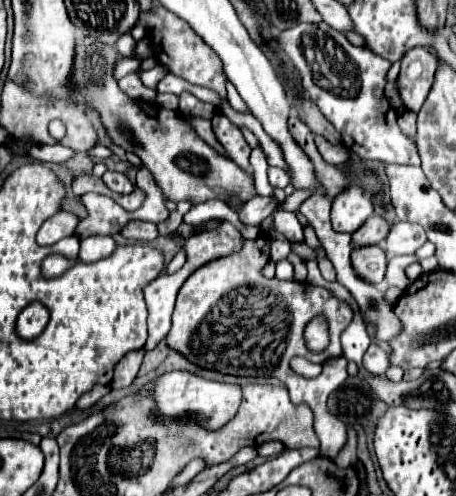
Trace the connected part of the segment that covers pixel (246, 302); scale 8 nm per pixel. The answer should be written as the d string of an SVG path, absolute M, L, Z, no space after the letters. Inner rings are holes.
M259 238L259 240L245 240L241 252L213 260L195 270L179 290L175 312L171 316L171 330L165 336L167 348L179 352L189 362L205 370L235 376L265 376L265 378L273 376L281 382L287 382L291 402L307 404L313 412L313 430L321 440L321 456L335 460L339 450L347 444L347 426L329 414L327 396L309 396L309 380L295 374L289 368L289 360L293 356L305 356L307 360L323 364L329 358L343 356L339 336L351 322L353 312L345 302L331 296L329 290L319 288L315 284L281 282L265 278L261 274L265 260L269 260L269 244L265 238ZM319 314L325 316L327 324L323 318L313 320L309 324L309 320Z

